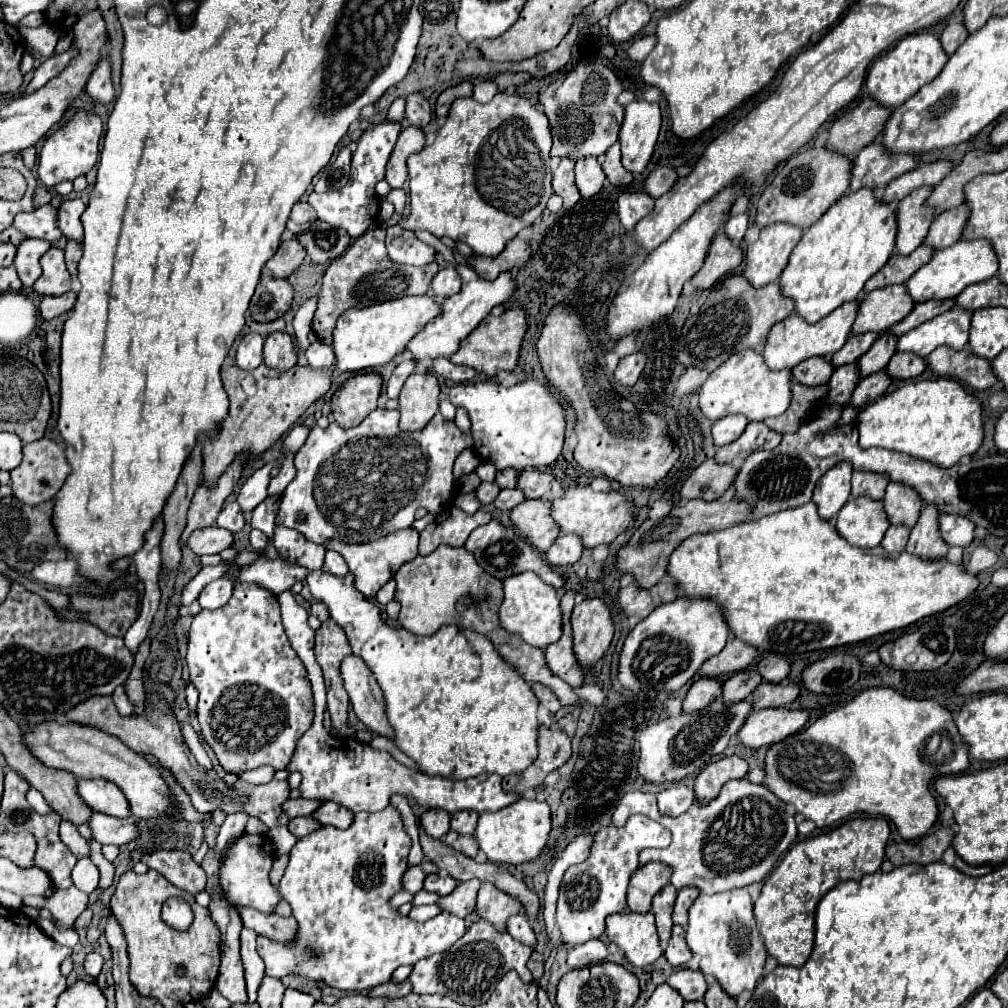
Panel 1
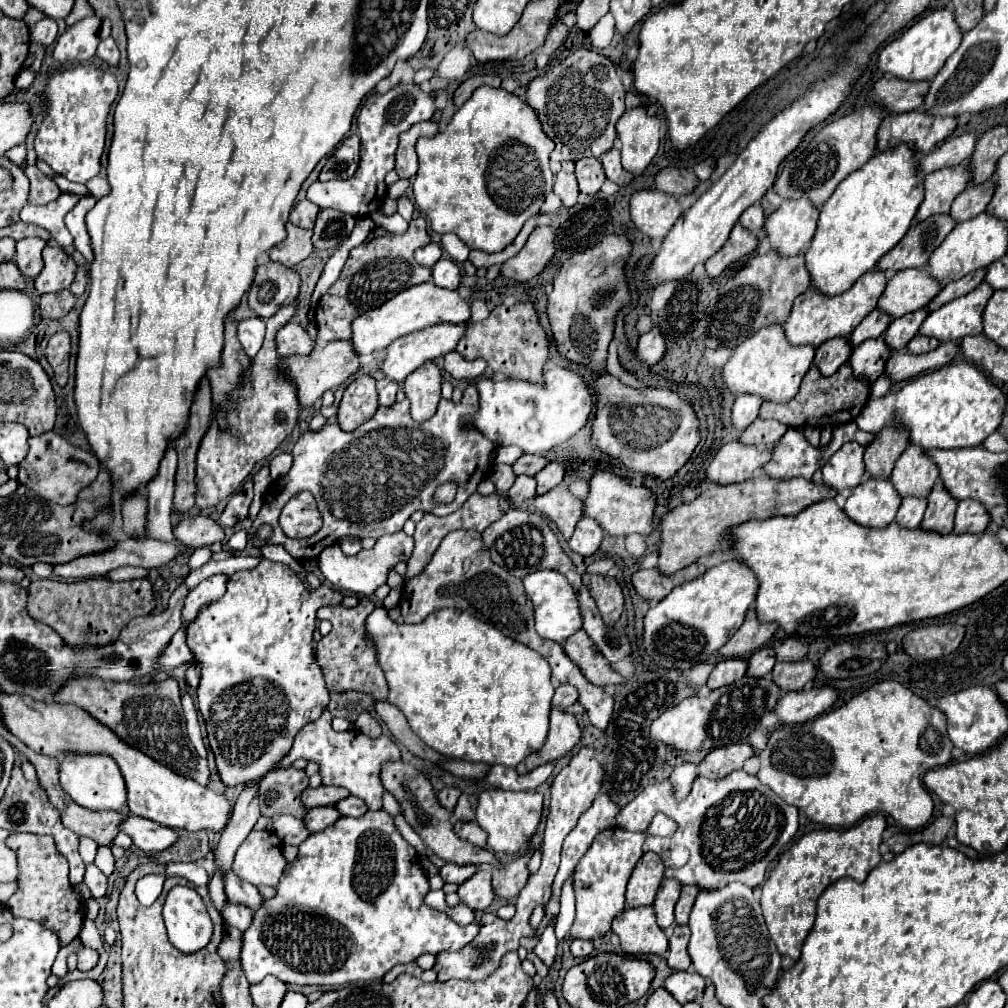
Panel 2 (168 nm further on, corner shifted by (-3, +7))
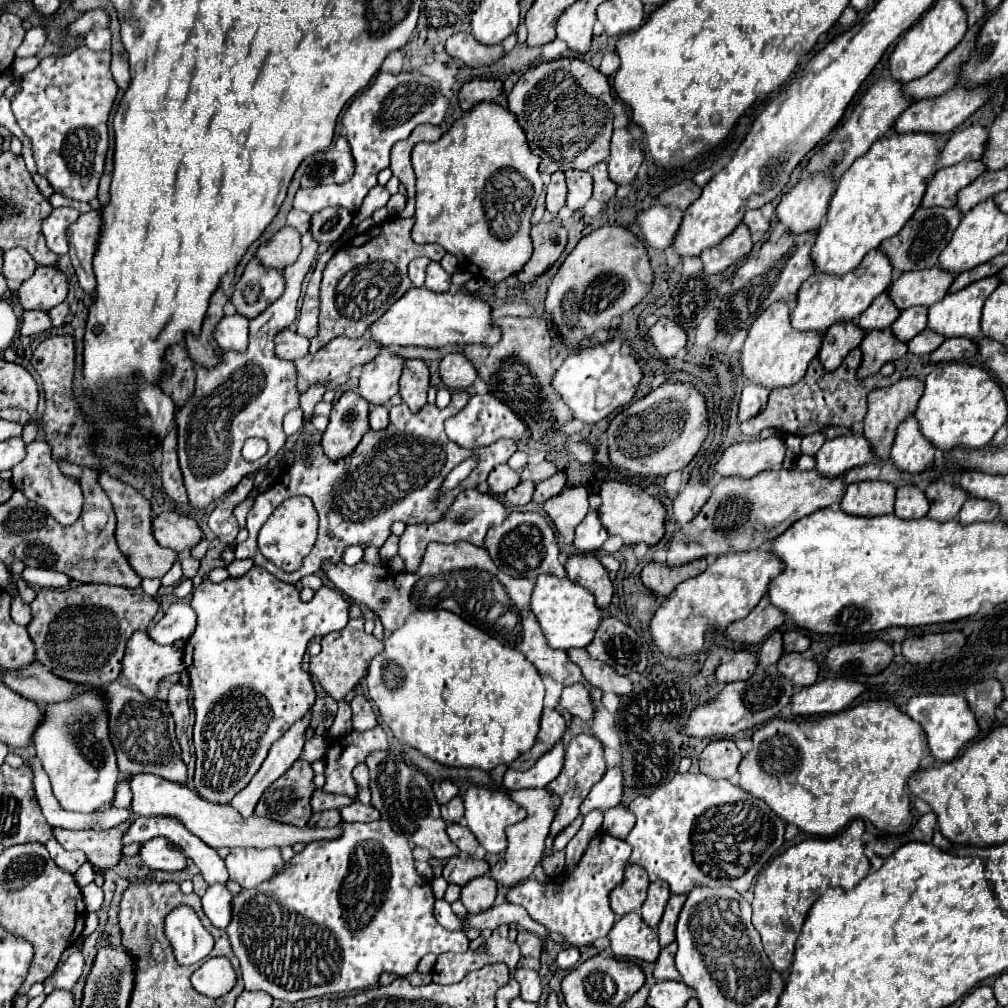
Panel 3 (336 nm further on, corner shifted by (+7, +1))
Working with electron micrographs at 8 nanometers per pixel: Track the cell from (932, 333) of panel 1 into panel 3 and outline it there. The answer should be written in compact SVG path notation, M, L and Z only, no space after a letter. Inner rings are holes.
M998 275L986 277L968 285L962 291L950 293L928 309L928 327L944 337L970 337L980 335L980 317L986 297L1002 283Z

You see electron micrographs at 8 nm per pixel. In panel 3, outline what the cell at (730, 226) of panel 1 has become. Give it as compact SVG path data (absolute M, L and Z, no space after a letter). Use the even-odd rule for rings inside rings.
M752 209L752 211L746 211L744 215L744 223L750 227L752 233L760 231L760 233L766 233L770 229L770 221L762 215L760 209Z

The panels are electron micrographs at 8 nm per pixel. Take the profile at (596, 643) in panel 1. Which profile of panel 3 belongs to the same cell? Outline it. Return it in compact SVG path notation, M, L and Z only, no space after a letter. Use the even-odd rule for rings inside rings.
M576 553L570 555L566 561L566 573L572 581L578 585L584 585L590 589L596 597L596 603L600 607L608 607L612 599L612 581L608 577L608 571L600 563L600 559L594 553Z

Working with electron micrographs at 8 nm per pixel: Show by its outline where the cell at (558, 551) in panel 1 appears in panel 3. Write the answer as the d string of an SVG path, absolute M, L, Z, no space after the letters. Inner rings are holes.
M588 511L584 521L576 527L576 539L574 545L580 553L592 553L602 547L602 543L608 539L608 531L604 529L598 511Z

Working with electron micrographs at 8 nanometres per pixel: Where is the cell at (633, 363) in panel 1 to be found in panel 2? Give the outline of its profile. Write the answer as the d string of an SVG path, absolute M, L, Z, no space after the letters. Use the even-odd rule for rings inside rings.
M654 327L652 331L644 333L640 339L638 339L638 345L636 345L636 359L642 363L642 365L656 365L662 357L664 357L664 337L660 335L660 329Z

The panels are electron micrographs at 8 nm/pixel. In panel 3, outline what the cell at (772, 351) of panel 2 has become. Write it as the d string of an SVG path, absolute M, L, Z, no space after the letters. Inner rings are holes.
M776 301L754 321L742 347L740 363L746 379L768 389L798 383L804 377L808 363L818 355L818 349L822 347L822 337L822 333L798 333L796 329L792 329L790 305L786 305L786 301Z

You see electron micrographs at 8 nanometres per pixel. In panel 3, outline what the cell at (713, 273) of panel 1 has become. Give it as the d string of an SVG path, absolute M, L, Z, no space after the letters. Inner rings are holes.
M744 223L730 233L730 237L722 239L716 247L710 247L700 253L700 259L704 263L704 273L714 275L726 271L734 261L740 257L746 257L752 251L752 241L750 241L750 229L746 229Z

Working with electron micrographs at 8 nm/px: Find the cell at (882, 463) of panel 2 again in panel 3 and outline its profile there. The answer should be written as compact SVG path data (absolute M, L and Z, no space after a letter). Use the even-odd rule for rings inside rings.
M906 377L906 379L896 381L890 387L882 387L878 391L870 391L870 397L868 397L868 413L864 417L862 433L874 445L874 459L888 459L890 447L894 443L896 427L908 415L914 413L914 409L918 405L918 397L922 397L922 381L920 379L914 379L914 377Z

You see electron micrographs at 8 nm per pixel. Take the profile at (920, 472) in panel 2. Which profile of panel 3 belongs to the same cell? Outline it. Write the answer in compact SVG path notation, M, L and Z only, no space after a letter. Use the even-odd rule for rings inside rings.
M910 415L898 427L890 457L898 469L908 473L922 473L932 465L934 451L934 445L930 445L930 441L922 437L918 421L914 421L914 415Z

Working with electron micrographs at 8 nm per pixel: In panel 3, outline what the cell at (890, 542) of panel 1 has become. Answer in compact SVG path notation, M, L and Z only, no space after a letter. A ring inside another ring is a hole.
M908 483L908 485L902 485L898 487L898 493L896 493L896 515L902 517L902 519L922 519L926 517L930 509L930 503L926 499L926 493L914 485L914 483Z

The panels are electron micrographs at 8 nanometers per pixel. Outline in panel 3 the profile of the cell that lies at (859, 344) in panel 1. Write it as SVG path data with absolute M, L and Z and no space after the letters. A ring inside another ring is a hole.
M888 291L880 293L880 297L876 301L872 301L872 305L866 309L866 313L862 313L862 317L858 319L858 325L864 331L872 331L872 329L884 329L890 327L900 315L900 309L890 301Z

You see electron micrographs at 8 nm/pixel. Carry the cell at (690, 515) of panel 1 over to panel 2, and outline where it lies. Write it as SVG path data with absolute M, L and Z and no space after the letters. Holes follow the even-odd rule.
M768 475L752 477L744 483L732 483L732 485L710 485L706 493L696 497L692 503L676 505L670 509L658 523L662 545L658 547L658 565L656 569L662 575L672 575L688 565L692 565L698 557L708 555L712 551L720 551L728 545L726 529L744 523L750 519L762 521L768 517L778 515L796 515L810 503L822 501L826 497L836 497L836 491L832 491L826 485L816 485L806 479L790 479L790 481L776 481Z

